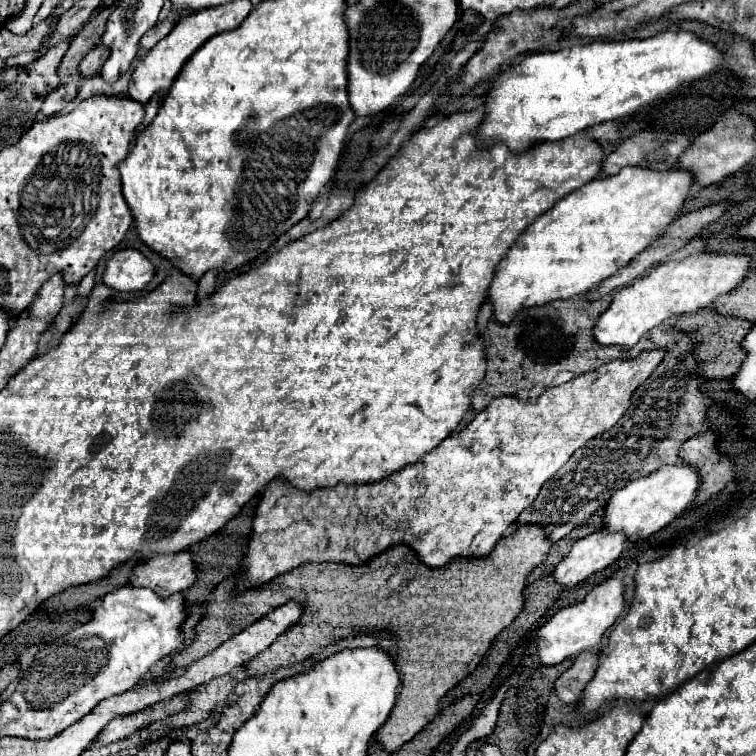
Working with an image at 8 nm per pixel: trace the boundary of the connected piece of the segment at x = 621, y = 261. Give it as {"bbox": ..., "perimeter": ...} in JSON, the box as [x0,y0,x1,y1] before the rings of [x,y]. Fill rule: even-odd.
{"bbox":[486,168,692,326],"perimeter":[[[624,168],[616,176],[592,180],[582,188],[566,194],[550,210],[538,216],[498,262],[494,280],[486,292],[486,300],[494,306],[496,322],[500,326],[508,326],[520,308],[544,306],[552,300],[568,300],[596,288],[602,280],[638,256],[668,228],[674,218],[678,218],[690,188],[692,176],[684,174],[682,170],[654,172],[646,168]]]}

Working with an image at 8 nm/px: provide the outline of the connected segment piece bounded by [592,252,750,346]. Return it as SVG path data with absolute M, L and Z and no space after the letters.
M706 252L678 262L664 262L614 294L606 312L596 320L592 336L600 346L634 346L648 330L660 326L664 320L708 308L720 294L734 290L748 272L748 262L750 258L740 254Z

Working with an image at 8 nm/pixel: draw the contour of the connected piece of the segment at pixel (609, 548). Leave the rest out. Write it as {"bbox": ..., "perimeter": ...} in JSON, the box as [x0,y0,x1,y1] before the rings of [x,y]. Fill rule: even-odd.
{"bbox":[552,532,628,588],"perimeter":[[[594,532],[572,546],[572,550],[558,562],[552,576],[562,588],[570,588],[610,566],[626,546],[628,542],[624,542],[624,534]]]}

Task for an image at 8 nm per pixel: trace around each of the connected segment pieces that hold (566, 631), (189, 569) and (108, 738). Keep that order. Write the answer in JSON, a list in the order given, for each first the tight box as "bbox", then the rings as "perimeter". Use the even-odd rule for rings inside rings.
[{"bbox":[540,576,626,666],"perimeter":[[[612,576],[612,578],[608,578],[606,582],[602,582],[602,584],[598,584],[596,588],[592,588],[592,592],[590,592],[582,602],[576,602],[576,604],[572,604],[572,606],[568,606],[568,608],[560,608],[560,610],[552,616],[552,620],[540,628],[542,638],[548,642],[548,646],[540,650],[540,660],[542,660],[542,664],[552,666],[552,664],[564,662],[564,660],[570,658],[570,656],[576,656],[576,654],[580,654],[580,652],[584,652],[584,650],[594,648],[594,646],[602,640],[604,632],[606,632],[606,630],[618,620],[618,616],[622,614],[622,610],[624,610],[624,606],[626,606],[626,596],[624,596],[624,592],[626,592],[624,582],[622,582],[618,576]]]},{"bbox":[130,552,196,596],"perimeter":[[[188,552],[156,556],[148,564],[134,566],[130,586],[152,588],[158,596],[172,596],[196,580],[196,568]]]},{"bbox":[96,710,150,746],"perimeter":[[[140,710],[140,712],[126,714],[126,716],[118,716],[102,728],[102,732],[96,736],[96,740],[106,746],[106,744],[118,742],[122,738],[128,738],[130,734],[146,728],[148,724],[150,724],[150,710]]]}]

